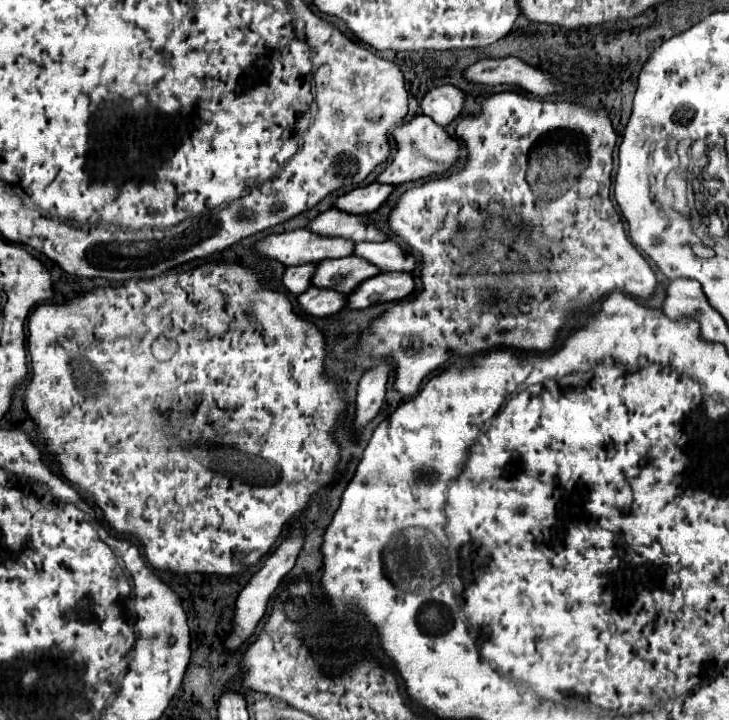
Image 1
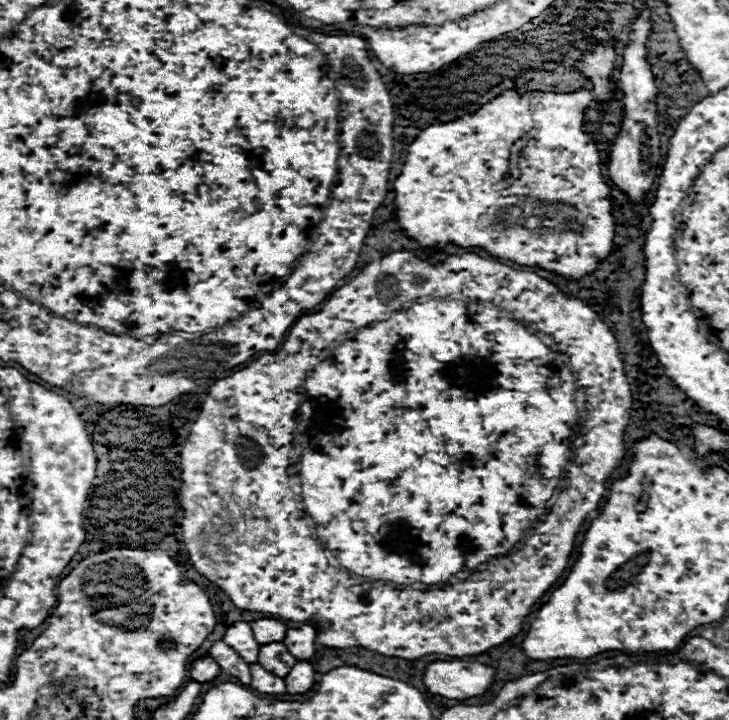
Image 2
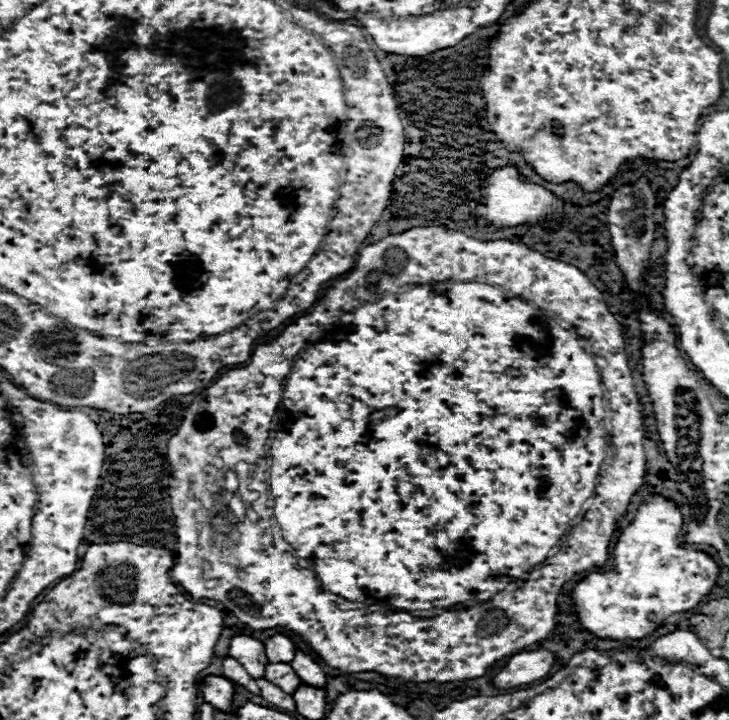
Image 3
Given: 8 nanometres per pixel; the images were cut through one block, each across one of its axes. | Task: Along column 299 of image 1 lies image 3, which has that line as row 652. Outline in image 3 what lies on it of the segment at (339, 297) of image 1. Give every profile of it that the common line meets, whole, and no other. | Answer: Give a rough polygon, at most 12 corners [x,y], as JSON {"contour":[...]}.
{"contour":[[296,652],[290,666],[310,686],[326,688],[326,674],[304,652]]}

